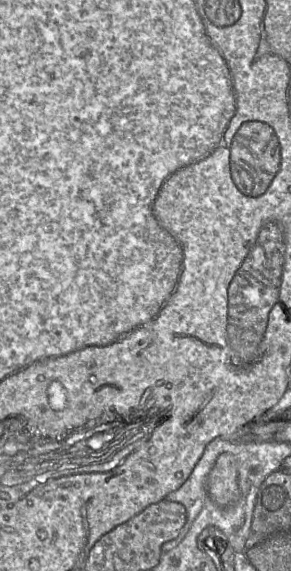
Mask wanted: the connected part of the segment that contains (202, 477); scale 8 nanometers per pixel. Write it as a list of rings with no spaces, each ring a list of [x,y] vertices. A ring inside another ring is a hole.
[[[218,440],[217,443],[212,444],[208,448],[196,471],[194,467],[190,476],[183,485],[176,491],[169,493],[164,498],[172,502],[181,503],[185,507],[186,522],[175,539],[162,545],[162,553],[172,550],[185,538],[193,521],[196,519],[203,507],[206,499],[206,480],[217,460],[217,457],[222,453],[230,452],[230,449],[234,448],[238,448],[238,442]]]

